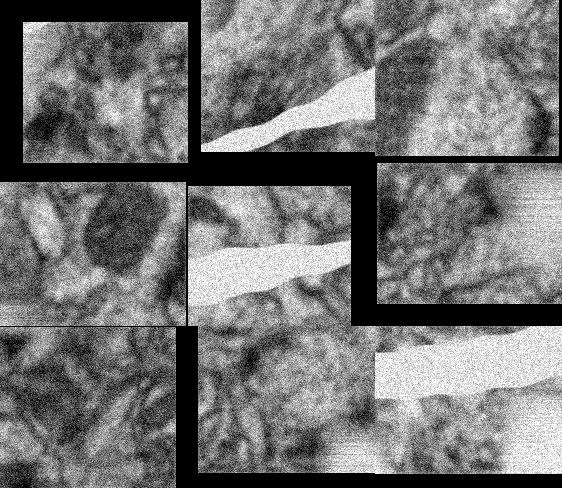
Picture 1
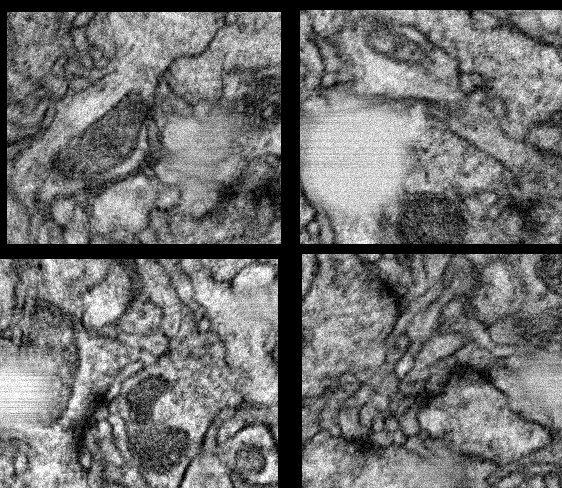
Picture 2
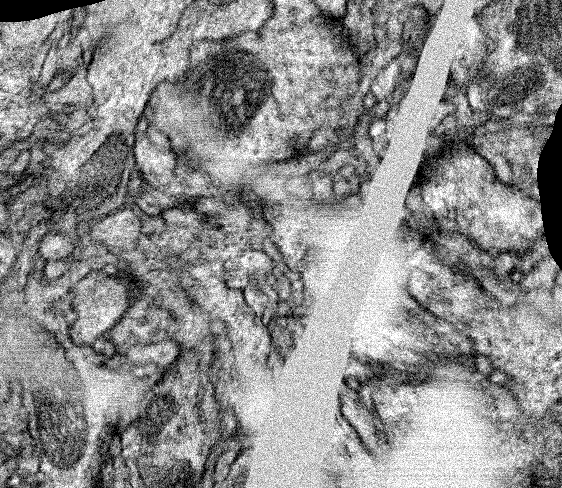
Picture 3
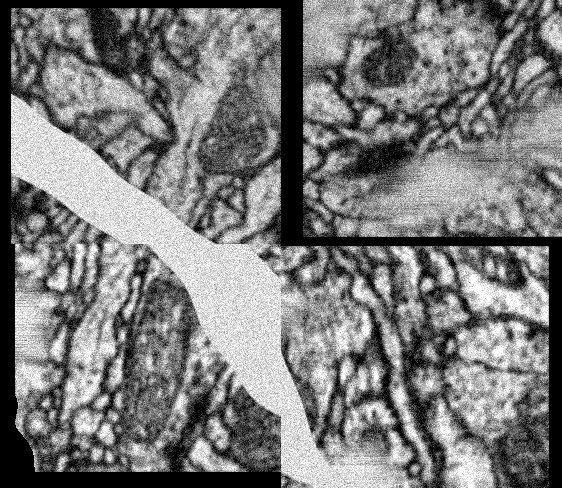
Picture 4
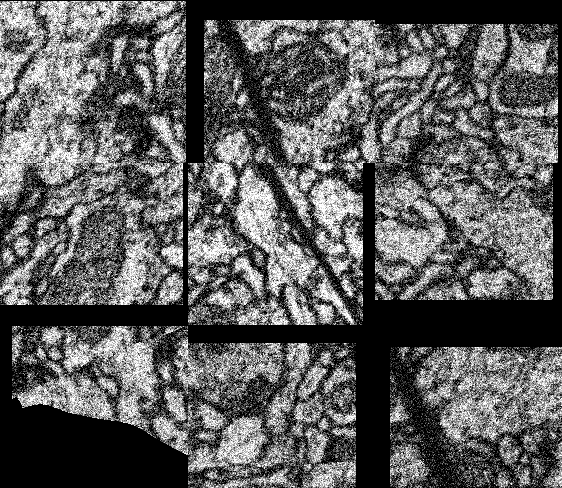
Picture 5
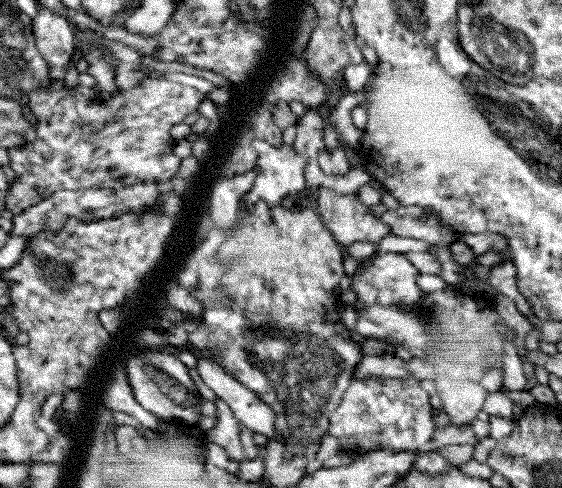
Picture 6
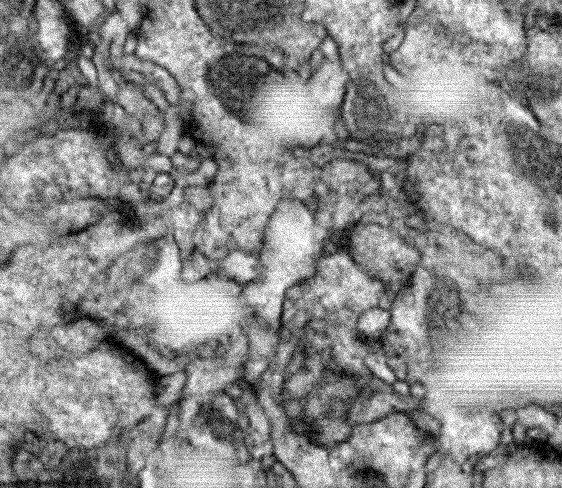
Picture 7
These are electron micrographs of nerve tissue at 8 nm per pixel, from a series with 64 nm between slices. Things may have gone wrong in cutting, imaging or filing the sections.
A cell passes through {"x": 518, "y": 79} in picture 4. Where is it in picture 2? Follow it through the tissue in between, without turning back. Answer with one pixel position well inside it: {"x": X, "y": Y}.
{"x": 443, "y": 346}

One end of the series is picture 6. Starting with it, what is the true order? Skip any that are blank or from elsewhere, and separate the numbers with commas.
6, 1, 7, 5, 3, 2, 4

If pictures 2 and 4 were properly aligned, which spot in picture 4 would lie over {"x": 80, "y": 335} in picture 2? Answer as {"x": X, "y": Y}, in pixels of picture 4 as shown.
{"x": 191, "y": 319}

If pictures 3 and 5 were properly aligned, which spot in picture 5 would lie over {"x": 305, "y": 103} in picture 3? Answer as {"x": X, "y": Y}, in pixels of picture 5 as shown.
{"x": 369, "y": 95}

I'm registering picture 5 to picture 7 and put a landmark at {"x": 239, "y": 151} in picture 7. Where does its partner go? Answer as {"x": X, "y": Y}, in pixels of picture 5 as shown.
{"x": 302, "y": 154}

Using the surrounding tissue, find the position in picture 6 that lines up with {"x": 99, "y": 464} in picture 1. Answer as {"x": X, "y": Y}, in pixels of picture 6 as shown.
{"x": 267, "y": 445}

